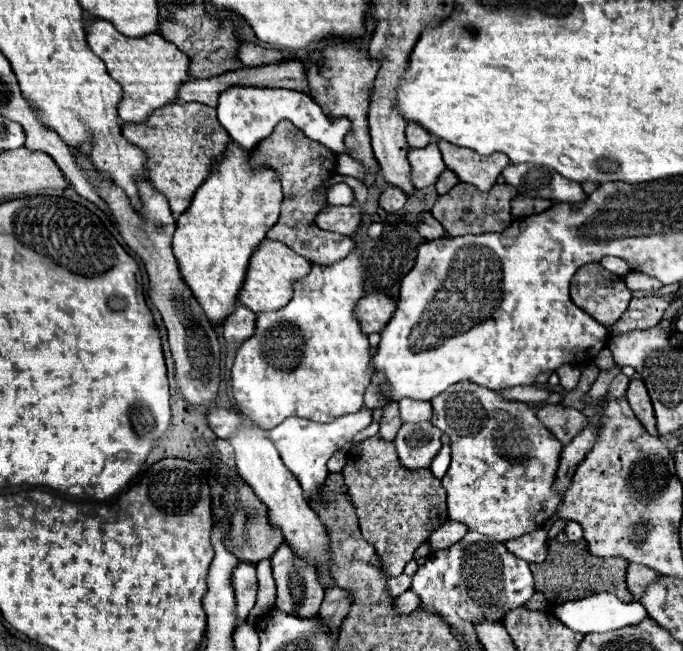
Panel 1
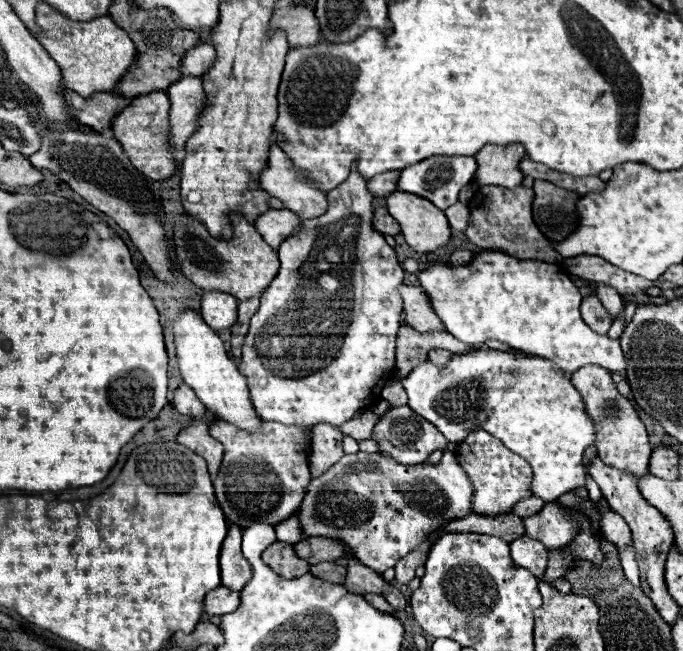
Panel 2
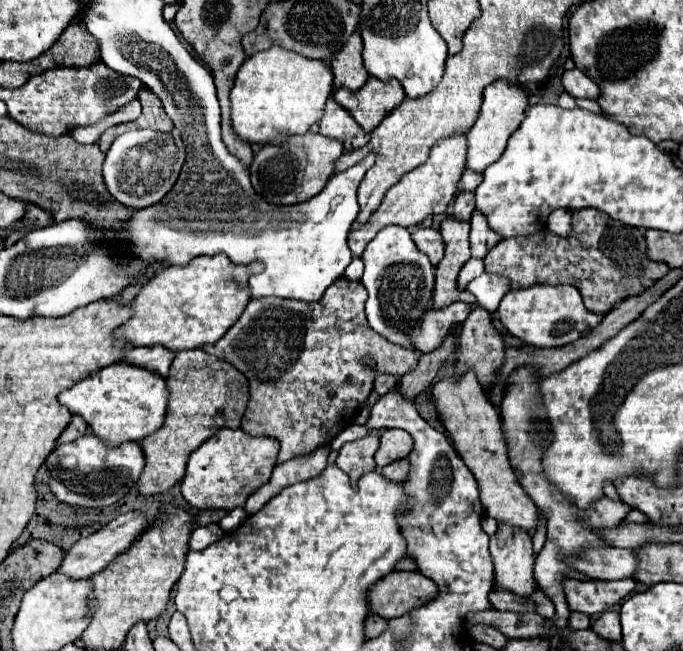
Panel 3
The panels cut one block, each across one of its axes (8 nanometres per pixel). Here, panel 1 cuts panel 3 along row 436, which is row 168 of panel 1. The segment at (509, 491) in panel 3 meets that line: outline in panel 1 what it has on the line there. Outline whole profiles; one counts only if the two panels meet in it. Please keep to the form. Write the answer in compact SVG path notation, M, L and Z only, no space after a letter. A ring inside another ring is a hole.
M438 140L438 146L442 150L442 158L448 170L456 172L460 180L476 186L482 192L490 190L496 184L500 172L510 164L504 154L480 156L472 150L456 148L444 140Z

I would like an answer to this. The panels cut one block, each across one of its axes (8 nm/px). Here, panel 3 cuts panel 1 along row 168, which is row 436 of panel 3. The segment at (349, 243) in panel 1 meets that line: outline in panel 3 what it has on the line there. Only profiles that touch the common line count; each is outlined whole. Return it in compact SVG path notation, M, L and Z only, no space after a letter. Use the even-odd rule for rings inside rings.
M338 278L324 296L312 304L288 298L252 298L238 322L216 344L202 346L208 354L214 354L214 346L218 346L222 358L248 378L250 400L242 418L242 430L250 436L276 438L280 442L278 464L310 454L318 446L332 442L346 426L350 426L358 408L368 400L378 374L404 376L416 366L416 352L388 342L368 326L364 314L366 298L368 292L362 282L346 282L346 278Z

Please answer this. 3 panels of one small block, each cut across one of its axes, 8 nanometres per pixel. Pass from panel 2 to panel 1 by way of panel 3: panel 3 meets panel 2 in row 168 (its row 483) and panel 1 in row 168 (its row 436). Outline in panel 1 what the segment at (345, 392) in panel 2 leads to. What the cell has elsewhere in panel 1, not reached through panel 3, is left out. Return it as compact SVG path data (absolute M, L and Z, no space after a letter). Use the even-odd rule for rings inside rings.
M336 38L320 44L314 52L308 56L308 84L310 84L310 96L332 116L332 118L348 118L352 122L352 130L344 138L346 144L346 154L360 162L366 170L366 176L360 178L360 182L370 188L376 180L378 172L378 162L372 154L370 146L370 134L366 126L366 114L368 114L368 98L370 98L370 88L376 76L376 60L370 58L366 48L358 48L356 44L350 42L336 42Z

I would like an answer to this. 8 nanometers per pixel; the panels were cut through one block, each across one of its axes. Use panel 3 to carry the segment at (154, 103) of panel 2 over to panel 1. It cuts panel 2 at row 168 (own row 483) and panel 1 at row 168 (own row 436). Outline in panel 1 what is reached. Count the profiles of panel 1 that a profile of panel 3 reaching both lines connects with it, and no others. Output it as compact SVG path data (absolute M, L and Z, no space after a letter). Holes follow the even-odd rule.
M198 102L164 106L154 110L148 116L148 122L124 122L122 134L130 144L146 154L146 170L150 182L156 190L166 194L174 216L182 214L190 206L196 188L210 172L212 160L222 156L230 140L228 132L216 118L216 108Z

